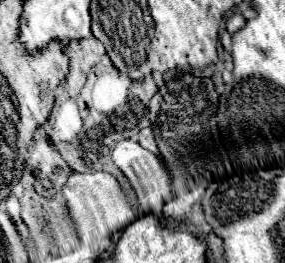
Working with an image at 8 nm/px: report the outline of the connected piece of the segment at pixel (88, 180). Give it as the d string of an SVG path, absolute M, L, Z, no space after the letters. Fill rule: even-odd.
M73 172L63 188L63 196L67 200L67 208L69 208L71 220L75 222L79 240L83 244L93 244L101 238L113 236L115 232L121 232L123 228L127 228L127 224L131 224L137 218L123 190L119 188L119 182L109 172L87 172L87 174Z

